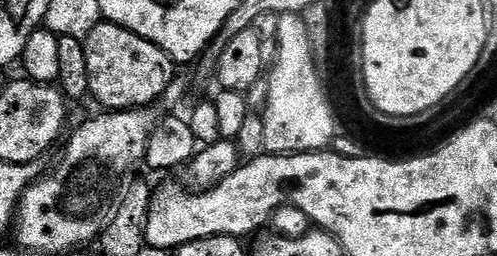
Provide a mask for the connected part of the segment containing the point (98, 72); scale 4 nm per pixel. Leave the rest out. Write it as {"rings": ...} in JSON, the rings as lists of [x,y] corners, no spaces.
{"rings":[[[102,20],[89,32],[82,43],[83,66],[87,69],[87,86],[108,111],[137,110],[150,107],[151,102],[162,99],[176,81],[176,63],[161,48],[149,40],[121,28],[117,24]]]}

